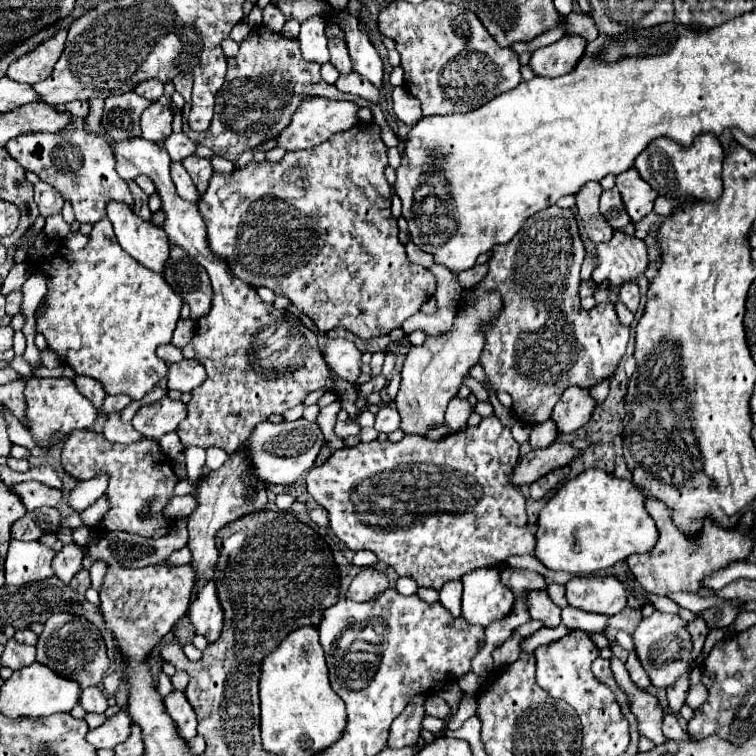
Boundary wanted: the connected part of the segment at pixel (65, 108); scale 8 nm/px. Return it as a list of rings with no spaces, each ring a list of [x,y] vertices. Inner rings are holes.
[[[76,100],[67,104],[60,104],[56,108],[59,112],[69,112],[73,117],[87,118],[87,114],[89,114],[89,102],[87,100]]]

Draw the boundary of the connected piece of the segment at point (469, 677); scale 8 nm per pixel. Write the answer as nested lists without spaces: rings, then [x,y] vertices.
[[[471,670],[469,672],[465,672],[463,676],[459,676],[457,680],[457,686],[465,692],[465,694],[475,694],[477,690],[479,690],[479,686],[481,686],[481,678],[477,678],[477,674],[471,674]]]

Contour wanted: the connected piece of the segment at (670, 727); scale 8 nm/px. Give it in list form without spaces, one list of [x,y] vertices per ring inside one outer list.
[[[665,714],[663,716],[663,734],[671,740],[681,740],[681,738],[689,738],[689,734],[681,728],[679,720],[675,714]]]

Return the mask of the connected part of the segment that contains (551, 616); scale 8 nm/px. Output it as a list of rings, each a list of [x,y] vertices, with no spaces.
[[[531,592],[527,598],[527,606],[531,618],[541,620],[545,626],[559,626],[561,624],[561,608],[547,596],[547,592]]]

